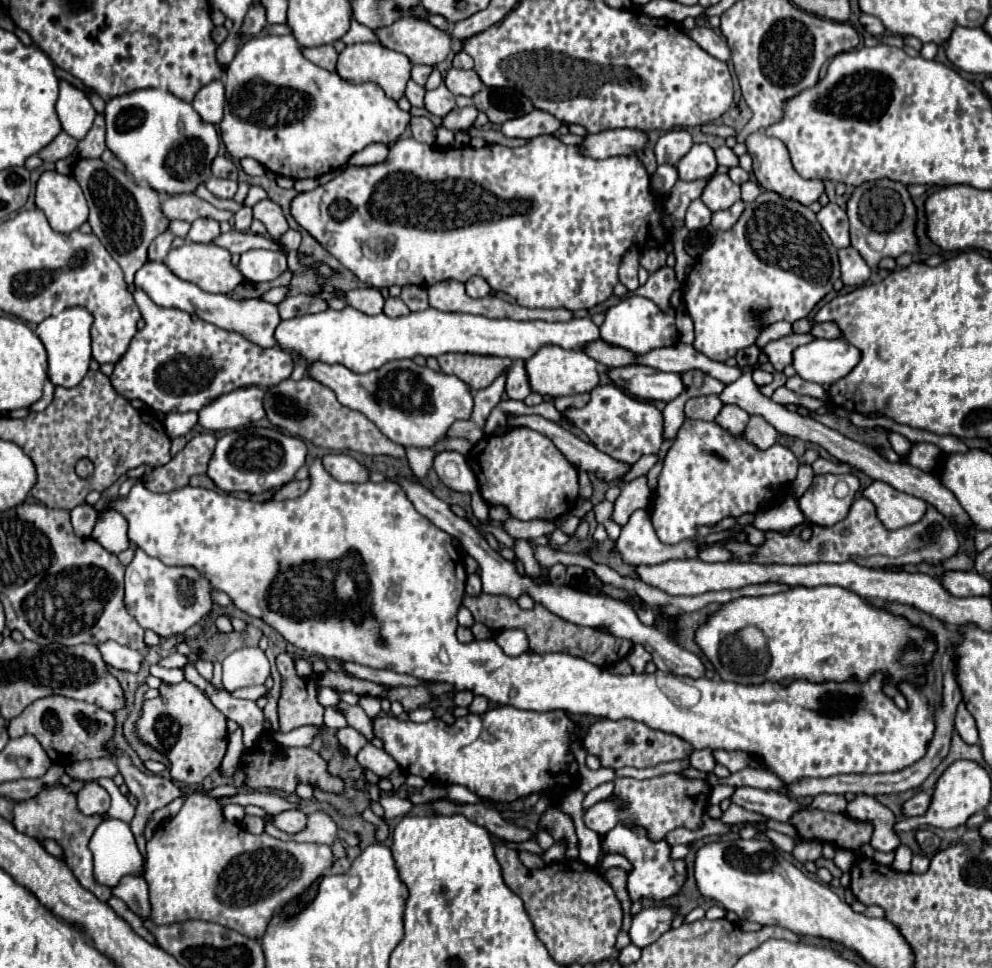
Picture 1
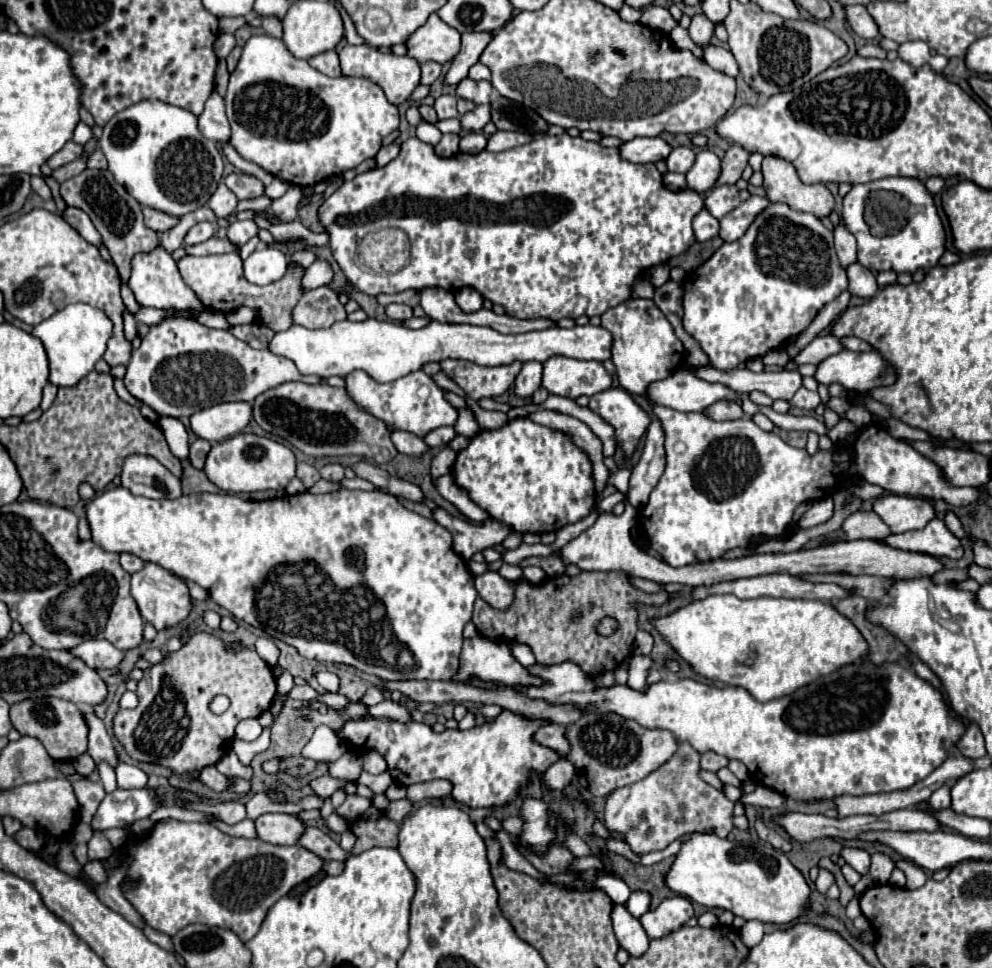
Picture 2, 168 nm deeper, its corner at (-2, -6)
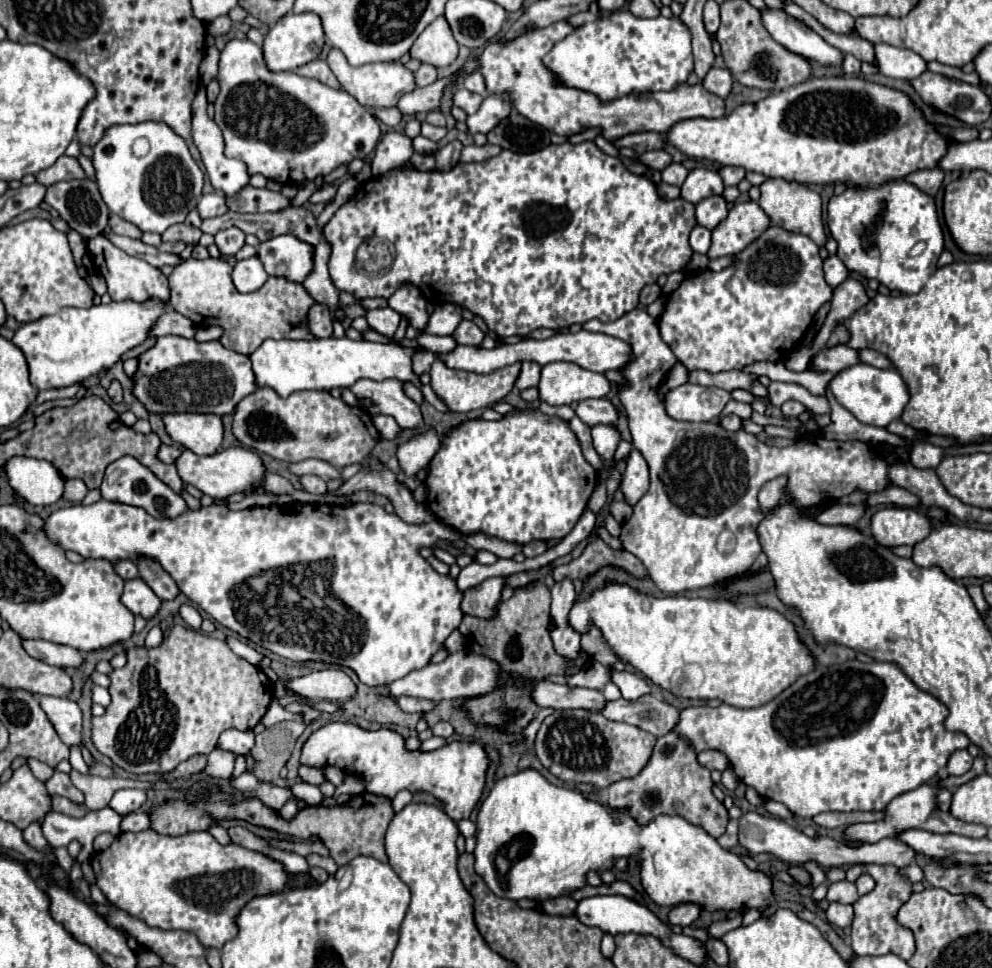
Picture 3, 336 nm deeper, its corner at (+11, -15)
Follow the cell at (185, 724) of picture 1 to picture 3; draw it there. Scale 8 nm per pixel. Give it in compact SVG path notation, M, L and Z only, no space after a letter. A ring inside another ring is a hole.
M175 626L171 630L169 638L165 638L163 644L157 646L157 648L145 648L145 646L143 648L129 648L127 650L127 664L123 668L119 668L119 670L113 670L109 676L111 676L111 688L109 688L111 704L107 706L107 714L105 716L93 718L93 744L95 744L95 748L101 754L109 756L115 766L123 768L129 774L151 774L151 772L153 774L165 774L165 772L173 770L177 764L189 760L195 754L209 754L217 746L217 740L219 740L221 732L225 732L229 728L237 728L237 730L255 728L261 722L261 718L263 718L263 714L265 714L265 710L267 710L267 706L269 706L269 702L273 698L273 682L257 666L251 666L249 662L245 662L239 656L235 656L227 642L217 640L213 636L207 636L207 634L201 634L201 632L187 630L183 626Z

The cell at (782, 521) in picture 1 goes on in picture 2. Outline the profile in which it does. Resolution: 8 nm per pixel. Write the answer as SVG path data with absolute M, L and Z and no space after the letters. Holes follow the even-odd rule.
M826 497L826 499L818 499L812 503L812 507L806 511L806 515L800 519L798 527L802 529L808 529L808 527L814 527L814 525L820 525L820 523L826 523L834 513L834 503L832 503L832 497Z

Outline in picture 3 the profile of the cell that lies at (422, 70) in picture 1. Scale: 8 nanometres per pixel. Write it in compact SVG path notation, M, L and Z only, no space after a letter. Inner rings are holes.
M421 64L419 70L415 72L415 84L417 86L427 86L433 80L437 80L437 70L431 64Z

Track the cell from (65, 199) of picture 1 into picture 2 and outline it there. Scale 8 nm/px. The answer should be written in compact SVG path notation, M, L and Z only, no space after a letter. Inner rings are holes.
M68 207L66 213L64 213L64 219L66 219L88 243L92 243L94 247L100 247L100 245L102 245L102 237L98 235L96 227L92 225L90 217L88 217L84 211L74 209L74 207Z

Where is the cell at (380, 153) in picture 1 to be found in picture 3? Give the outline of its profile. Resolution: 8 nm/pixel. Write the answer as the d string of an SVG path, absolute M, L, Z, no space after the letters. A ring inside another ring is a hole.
M389 132L381 138L381 142L377 144L375 150L375 158L371 160L371 172L373 176L381 176L385 172L389 172L391 168L401 166L403 162L407 162L413 154L411 148L411 138L407 138L405 134L399 132Z

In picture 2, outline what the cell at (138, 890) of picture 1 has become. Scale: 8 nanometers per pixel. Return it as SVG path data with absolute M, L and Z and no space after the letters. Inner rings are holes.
M86 709L82 715L84 715L86 725L88 725L88 755L96 763L106 761L114 767L118 763L118 755L112 747L112 739L106 733L106 727L104 727L102 719L92 709Z

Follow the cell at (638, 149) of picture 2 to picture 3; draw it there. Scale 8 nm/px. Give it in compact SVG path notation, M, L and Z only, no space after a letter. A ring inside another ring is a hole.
M651 150L651 152L637 156L637 162L641 162L647 168L653 168L653 170L663 170L665 166L669 166L673 162L673 158L665 150Z

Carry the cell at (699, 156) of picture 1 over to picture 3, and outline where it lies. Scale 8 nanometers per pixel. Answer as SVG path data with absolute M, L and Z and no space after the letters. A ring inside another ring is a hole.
M693 168L681 186L681 198L691 204L697 204L699 200L721 192L723 192L721 176L707 168Z

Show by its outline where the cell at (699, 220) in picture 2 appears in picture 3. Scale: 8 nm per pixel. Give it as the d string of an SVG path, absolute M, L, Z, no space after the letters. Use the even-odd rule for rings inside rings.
M695 226L689 234L689 244L693 248L693 252L699 252L699 254L707 254L709 246L711 246L711 232L703 226Z

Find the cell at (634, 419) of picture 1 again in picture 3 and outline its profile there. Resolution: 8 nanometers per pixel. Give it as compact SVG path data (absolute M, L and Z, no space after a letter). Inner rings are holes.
M597 398L597 400L583 400L575 408L577 416L587 424L587 426L597 426L597 424L607 424L615 426L619 420L619 414L611 400L607 398Z

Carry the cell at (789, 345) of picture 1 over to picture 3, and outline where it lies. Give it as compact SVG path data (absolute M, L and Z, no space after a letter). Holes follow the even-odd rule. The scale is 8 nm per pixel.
M837 344L831 348L823 348L821 352L815 354L811 370L827 370L827 372L839 372L847 366L857 364L857 350L845 346L845 344Z

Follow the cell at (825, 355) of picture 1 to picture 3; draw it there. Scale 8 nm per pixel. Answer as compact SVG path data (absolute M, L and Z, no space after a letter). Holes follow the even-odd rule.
M861 362L837 372L829 382L829 390L833 392L837 402L847 408L859 422L881 428L885 428L891 420L899 418L909 400L905 382L893 368L873 368Z

